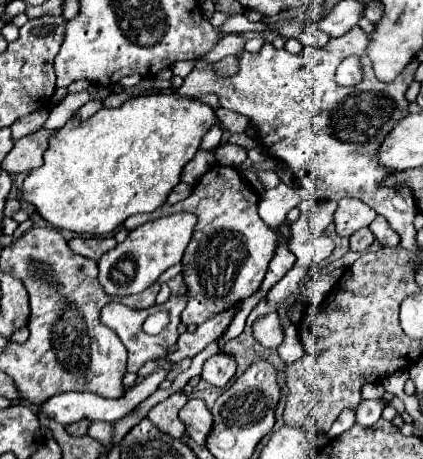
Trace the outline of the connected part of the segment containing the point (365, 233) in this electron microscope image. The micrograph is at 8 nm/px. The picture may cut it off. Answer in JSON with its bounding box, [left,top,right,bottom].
[349,228,375,252]

